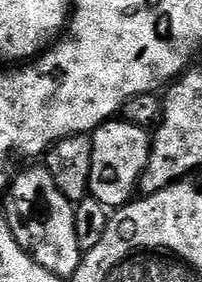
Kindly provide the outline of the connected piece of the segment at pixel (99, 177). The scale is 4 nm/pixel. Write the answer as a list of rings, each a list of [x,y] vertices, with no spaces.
[[[105,120],[92,131],[91,137],[93,147],[91,148],[91,176],[89,177],[90,195],[107,208],[123,207],[138,193],[141,174],[149,163],[149,154],[153,151],[150,131],[146,127],[136,126],[124,120]]]

